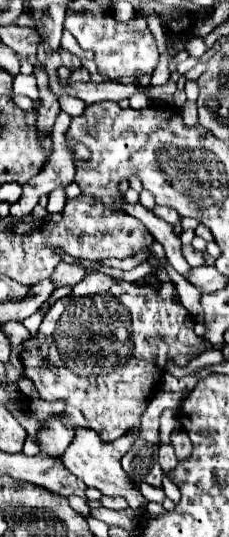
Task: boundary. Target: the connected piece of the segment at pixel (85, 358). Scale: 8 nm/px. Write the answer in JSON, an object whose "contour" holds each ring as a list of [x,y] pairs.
{"contour":[[[149,255],[147,261],[157,269],[155,273],[151,273],[153,277],[157,277],[157,281],[161,281],[161,285],[157,285],[157,289],[153,289],[153,285],[141,285],[141,283],[137,283],[137,281],[113,279],[113,277],[101,273],[101,271],[93,271],[93,273],[85,275],[85,279],[79,281],[67,297],[55,301],[53,307],[51,307],[51,309],[47,311],[47,315],[43,317],[43,323],[41,323],[39,331],[37,331],[35,335],[29,335],[29,339],[21,343],[19,359],[21,359],[21,363],[23,363],[25,377],[33,381],[33,385],[35,385],[39,397],[45,399],[45,401],[57,401],[57,399],[61,399],[61,401],[65,401],[67,405],[73,405],[73,407],[81,409],[83,415],[85,415],[85,419],[87,419],[87,427],[93,429],[93,431],[97,431],[99,437],[101,437],[101,441],[115,441],[115,439],[119,439],[127,429],[139,425],[139,417],[141,417],[141,413],[145,411],[149,399],[155,395],[155,389],[157,389],[155,385],[157,385],[157,381],[163,377],[163,373],[165,373],[169,361],[173,361],[173,363],[179,365],[179,367],[187,367],[189,361],[191,361],[193,357],[197,357],[199,353],[203,353],[203,351],[207,351],[207,349],[211,347],[211,343],[209,343],[207,339],[195,335],[195,331],[193,331],[193,327],[195,327],[193,315],[191,315],[181,303],[177,303],[177,301],[173,299],[173,295],[175,295],[175,285],[171,283],[171,279],[169,279],[169,275],[167,275],[163,263],[161,263],[157,257],[153,257],[153,255]]]}

